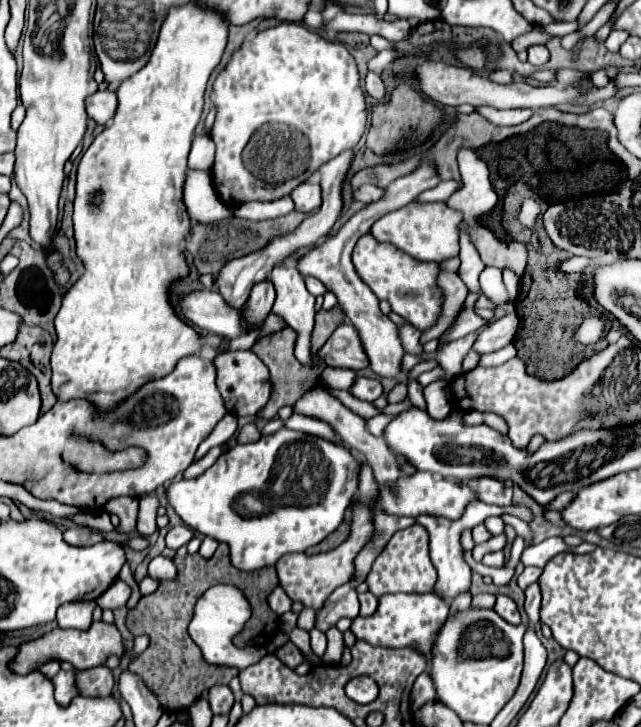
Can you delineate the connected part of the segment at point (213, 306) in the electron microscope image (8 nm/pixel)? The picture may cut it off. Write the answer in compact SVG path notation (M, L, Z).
M210 288L180 294L178 304L182 316L206 332L226 336L226 338L238 338L250 334L242 324L240 310L230 308L222 300L222 296L218 296L218 292Z

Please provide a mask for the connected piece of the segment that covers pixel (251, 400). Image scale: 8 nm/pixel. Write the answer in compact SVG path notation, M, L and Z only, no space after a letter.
M226 350L214 358L216 386L224 398L224 404L234 416L256 416L270 398L270 374L266 364L252 350Z

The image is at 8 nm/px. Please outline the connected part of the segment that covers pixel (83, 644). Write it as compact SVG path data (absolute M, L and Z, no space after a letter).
M92 622L92 626L86 632L72 630L72 628L68 628L68 630L56 628L36 640L24 642L20 646L18 656L10 664L10 668L18 674L28 674L32 670L38 670L48 660L60 660L60 662L70 662L78 670L86 670L86 668L94 668L94 666L104 664L106 656L110 656L110 654L122 656L122 652L124 652L124 646L122 646L122 638L120 638L118 628L114 624L106 624L106 622Z

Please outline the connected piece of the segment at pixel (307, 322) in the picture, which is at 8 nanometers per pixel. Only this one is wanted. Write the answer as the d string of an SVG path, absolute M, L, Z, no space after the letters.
M278 266L270 274L272 286L276 290L276 302L274 312L282 316L290 328L298 332L296 342L296 358L300 362L312 362L310 360L310 332L314 328L314 296L306 290L302 274L292 266Z

